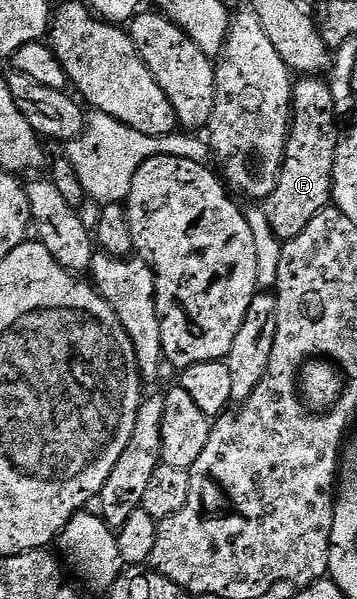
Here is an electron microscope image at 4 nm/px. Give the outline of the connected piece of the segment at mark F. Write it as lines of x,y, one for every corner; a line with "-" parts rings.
304,77
298,79
294,83
293,87
293,96
292,96
292,106
290,108
290,126
288,133
288,141
285,143
285,154
284,154
284,162
283,166
279,171
279,175
277,177
276,188
273,191
272,195
269,197
267,201
267,222
272,230
272,232
280,239
281,242
289,241
295,237
298,237
299,234
306,229
307,223
311,222
312,218
318,216
318,214
322,211
322,209
328,207
330,202
332,201
332,191
333,191
333,172
334,172
334,160
335,154
338,150
338,142
340,140
341,134
338,128
337,132
337,123
339,124
339,117
336,113
336,108
334,106
334,98
332,87
320,77

